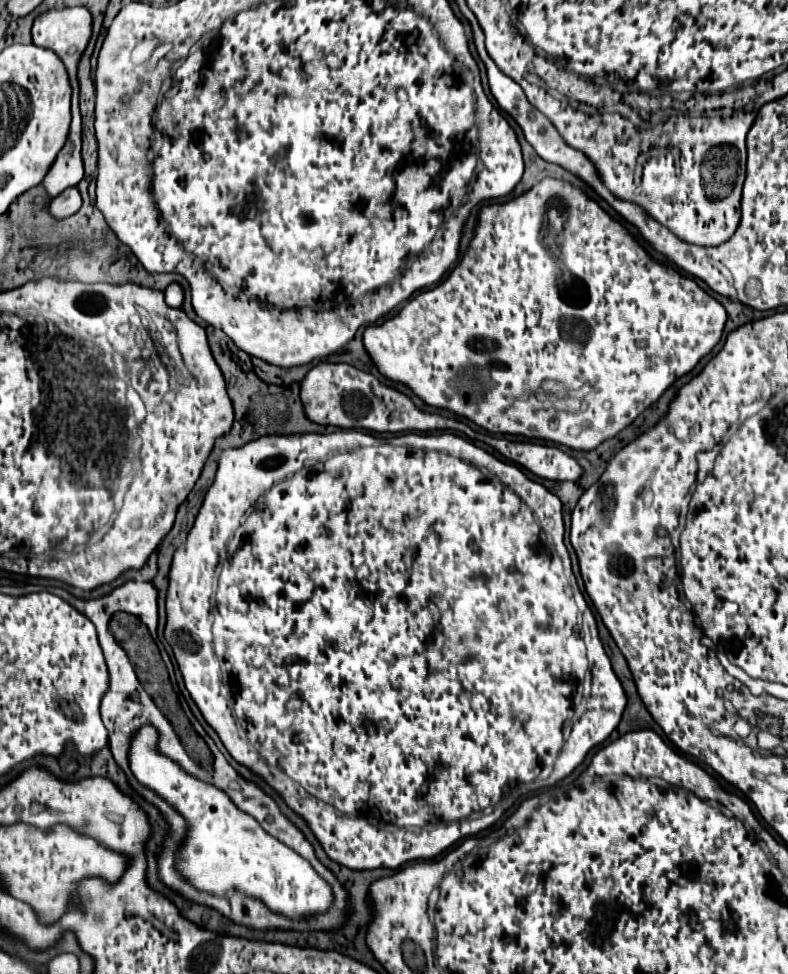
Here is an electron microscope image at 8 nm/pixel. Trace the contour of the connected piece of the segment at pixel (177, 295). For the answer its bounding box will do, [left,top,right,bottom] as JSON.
[164,283,184,307]

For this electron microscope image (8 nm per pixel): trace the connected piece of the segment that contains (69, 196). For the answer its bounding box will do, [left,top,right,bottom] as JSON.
[48,187,82,219]

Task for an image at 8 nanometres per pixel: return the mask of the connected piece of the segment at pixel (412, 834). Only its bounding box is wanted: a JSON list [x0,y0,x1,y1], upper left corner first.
[164,429,626,871]

